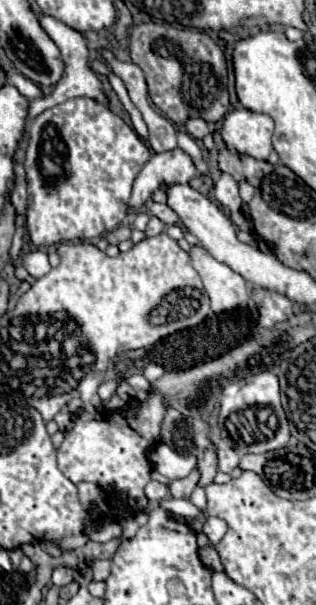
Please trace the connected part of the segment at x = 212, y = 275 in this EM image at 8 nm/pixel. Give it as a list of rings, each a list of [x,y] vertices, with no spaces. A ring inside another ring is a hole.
[[[191,245],[191,265],[203,279],[205,291],[211,299],[211,309],[221,313],[249,305],[249,285],[225,263],[219,263],[205,247]]]

